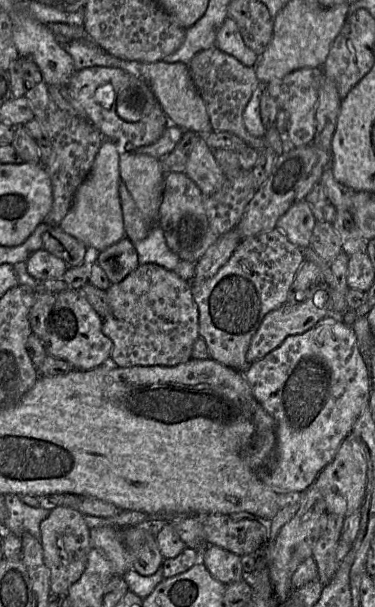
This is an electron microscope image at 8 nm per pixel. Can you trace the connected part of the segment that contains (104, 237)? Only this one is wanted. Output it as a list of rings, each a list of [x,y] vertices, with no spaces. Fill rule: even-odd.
[[[112,140],[103,141],[89,174],[76,191],[69,212],[58,225],[64,232],[80,240],[88,248],[98,251],[106,249],[125,237],[119,196],[121,152],[122,150]]]

